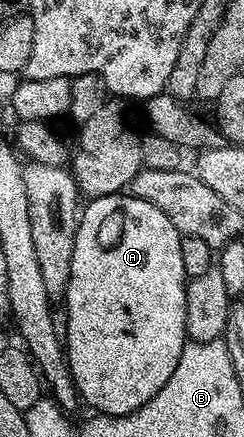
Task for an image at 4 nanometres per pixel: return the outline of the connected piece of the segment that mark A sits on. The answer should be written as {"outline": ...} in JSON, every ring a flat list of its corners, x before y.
{"outline":[[119,192,109,194,100,199,101,205,106,206,98,214,98,223,91,232,84,224,79,225,75,232,75,247,72,251,71,278,68,280,64,295,64,305,66,304,66,334,64,330,64,357,66,364,70,368,70,375,74,377,74,383,78,389,81,401,90,406,95,406,97,413,102,416,119,418,125,414,131,414,140,409,164,384,168,384,168,376,176,372,176,360,180,360,180,352,187,344,186,337,186,284,187,277,184,272,184,264,180,257,180,244,183,235,178,233,176,224,168,214,160,212,148,200,135,197,130,192]]}

